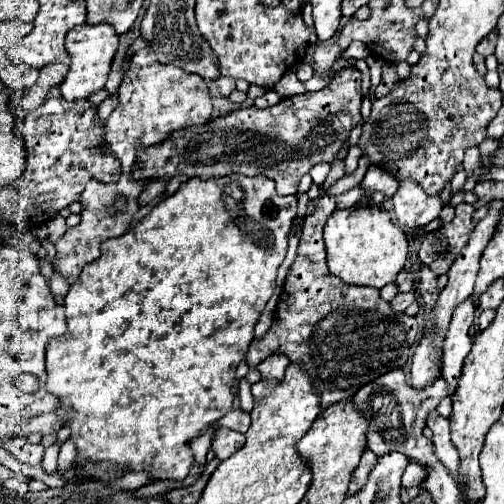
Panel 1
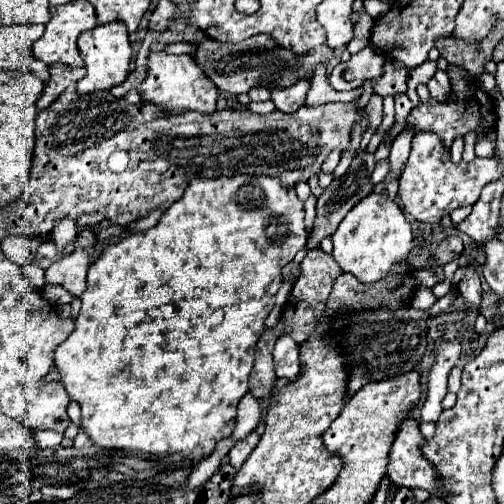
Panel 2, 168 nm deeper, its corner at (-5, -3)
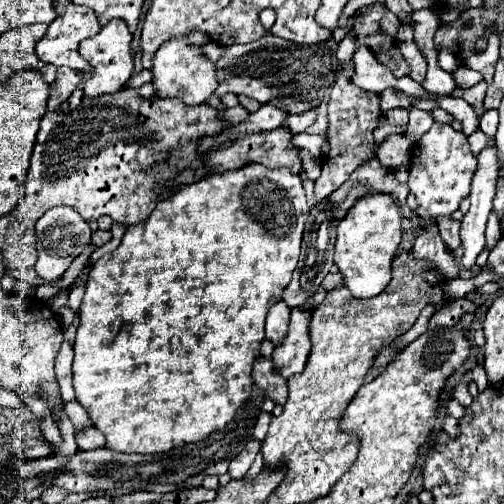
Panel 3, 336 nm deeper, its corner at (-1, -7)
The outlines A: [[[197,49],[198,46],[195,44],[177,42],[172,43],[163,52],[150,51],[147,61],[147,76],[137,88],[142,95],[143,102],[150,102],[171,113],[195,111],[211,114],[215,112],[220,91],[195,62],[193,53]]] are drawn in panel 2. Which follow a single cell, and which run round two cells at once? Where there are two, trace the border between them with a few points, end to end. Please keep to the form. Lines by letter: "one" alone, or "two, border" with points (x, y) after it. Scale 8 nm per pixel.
A: two, border (164, 51), (172, 54), (192, 55)

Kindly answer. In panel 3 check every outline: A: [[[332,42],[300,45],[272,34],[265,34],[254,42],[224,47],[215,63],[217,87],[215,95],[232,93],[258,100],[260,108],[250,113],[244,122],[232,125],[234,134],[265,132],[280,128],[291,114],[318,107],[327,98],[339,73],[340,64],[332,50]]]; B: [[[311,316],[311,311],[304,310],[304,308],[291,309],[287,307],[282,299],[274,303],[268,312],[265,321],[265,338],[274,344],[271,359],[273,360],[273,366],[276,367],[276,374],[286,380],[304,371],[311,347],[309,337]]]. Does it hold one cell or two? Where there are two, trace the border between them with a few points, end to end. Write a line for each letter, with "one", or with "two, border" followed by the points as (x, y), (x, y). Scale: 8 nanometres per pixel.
A: two, border (261, 105), (269, 101), (290, 114)
B: two, border (292, 309), (288, 316), (287, 329), (283, 337), (274, 345)

